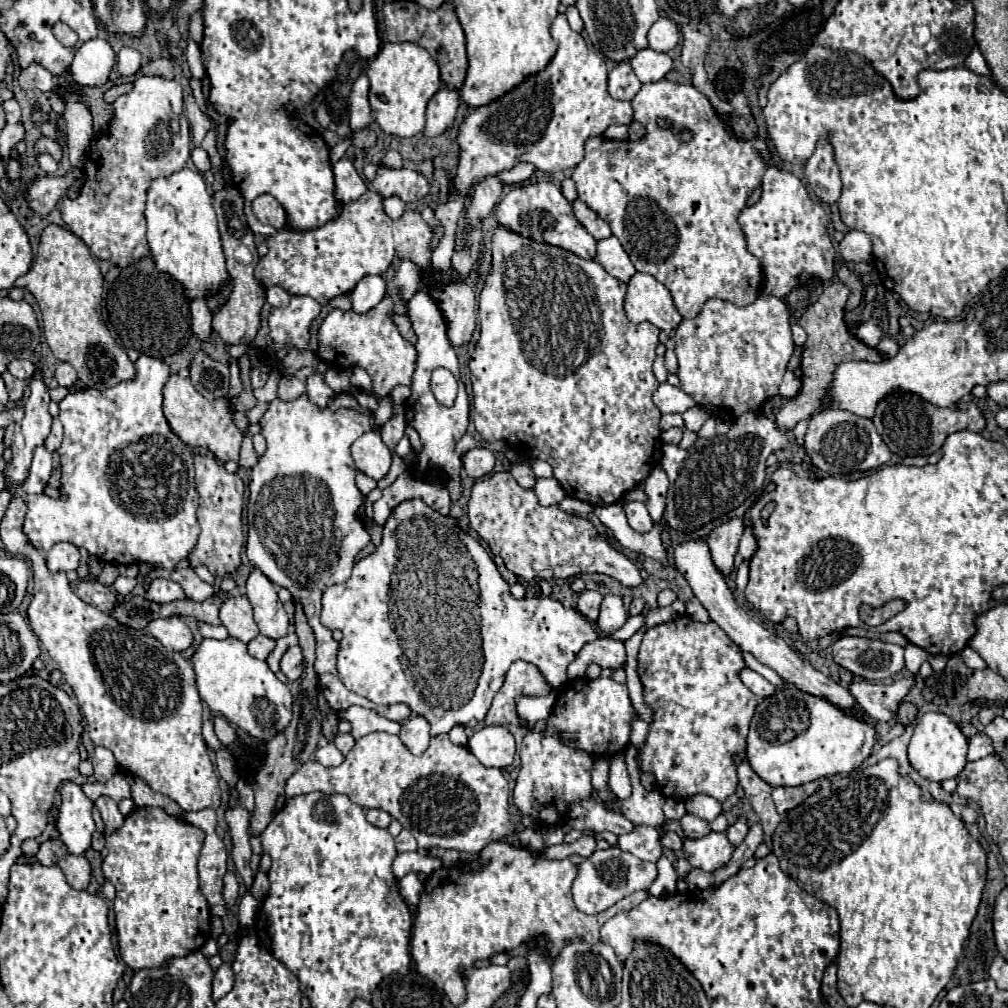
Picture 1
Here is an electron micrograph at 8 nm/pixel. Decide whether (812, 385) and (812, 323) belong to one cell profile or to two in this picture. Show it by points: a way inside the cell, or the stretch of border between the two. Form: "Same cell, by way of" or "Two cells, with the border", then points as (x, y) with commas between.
Same cell, by way of (815, 382)

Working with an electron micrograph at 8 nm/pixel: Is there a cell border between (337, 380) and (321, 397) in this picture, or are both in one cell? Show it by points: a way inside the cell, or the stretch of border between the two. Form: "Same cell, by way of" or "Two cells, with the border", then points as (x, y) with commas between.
Two cells, with the border (330, 368), (325, 373), (325, 381), (336, 394)

